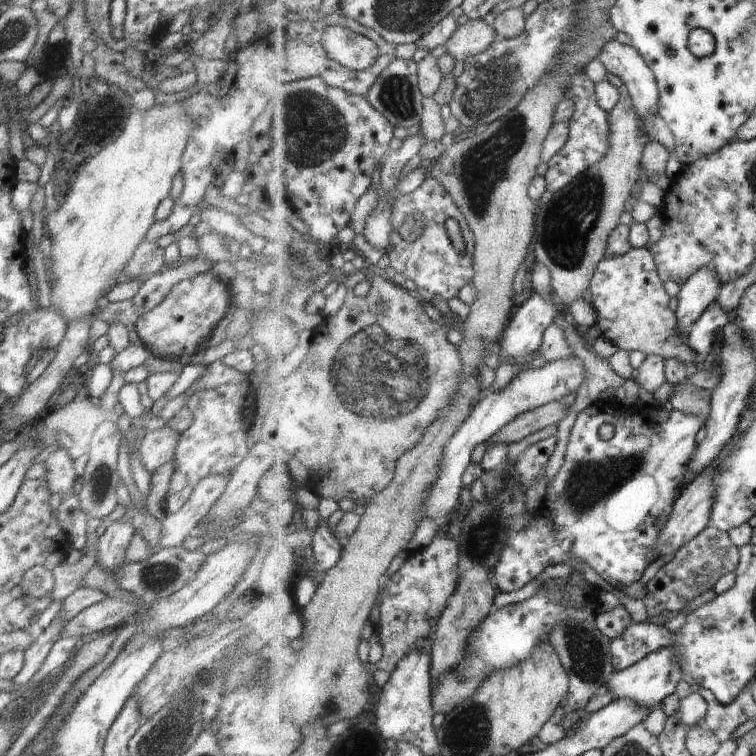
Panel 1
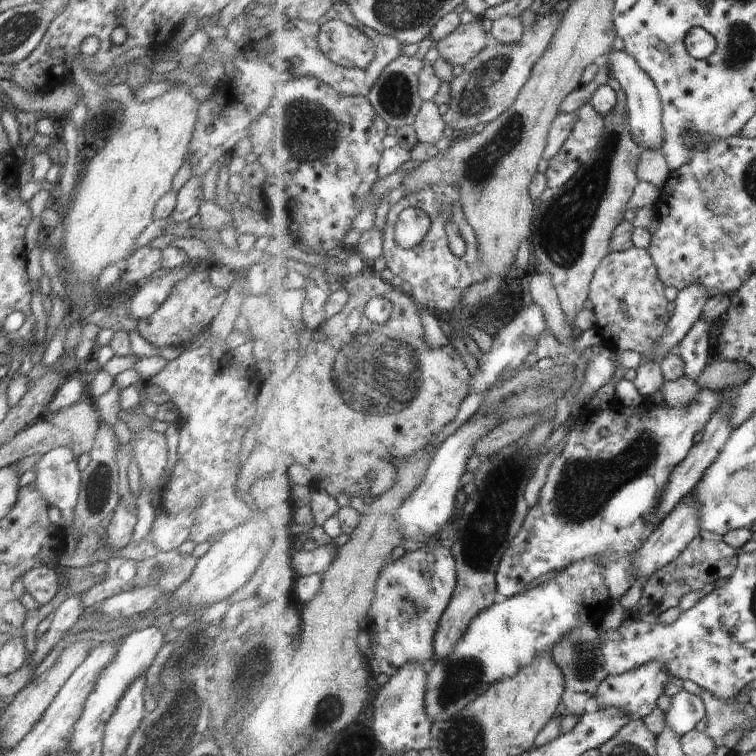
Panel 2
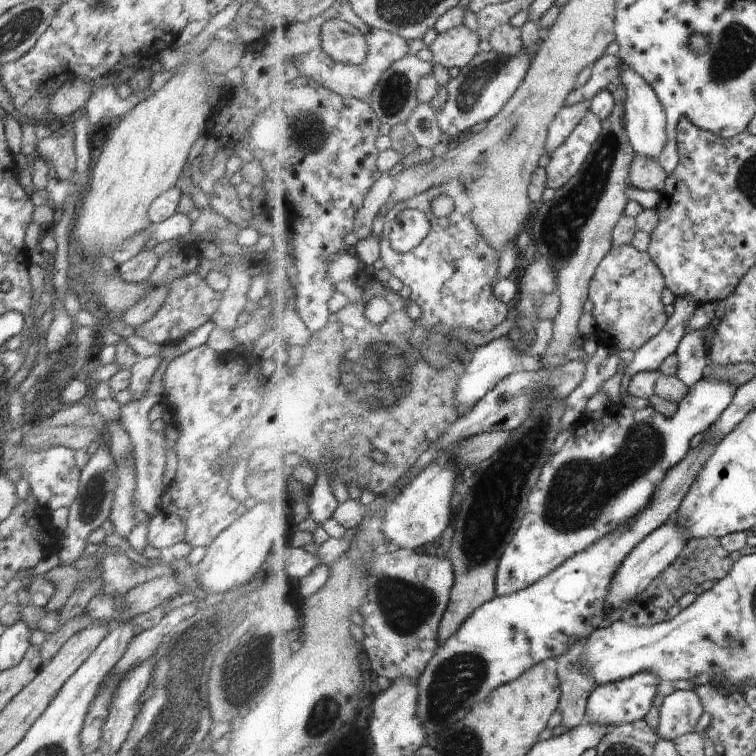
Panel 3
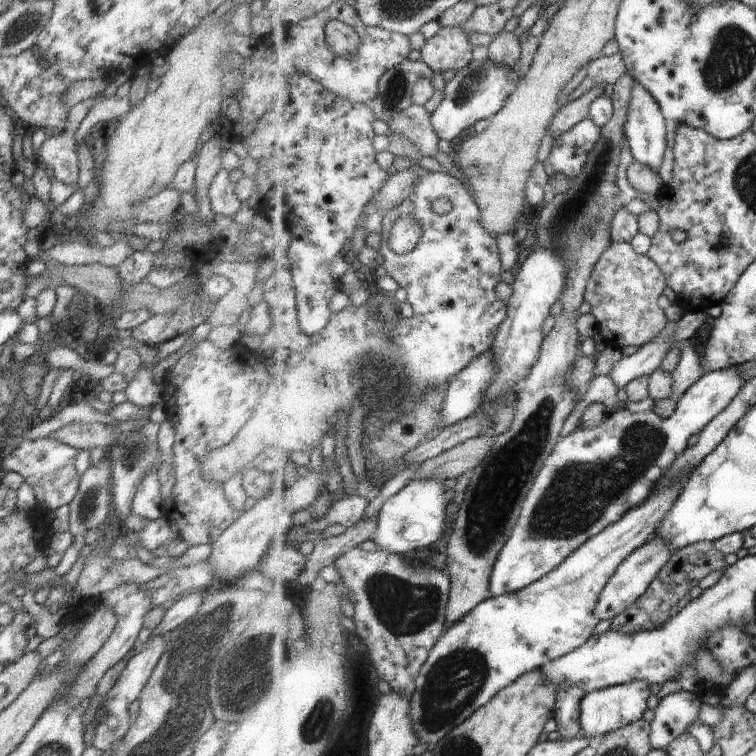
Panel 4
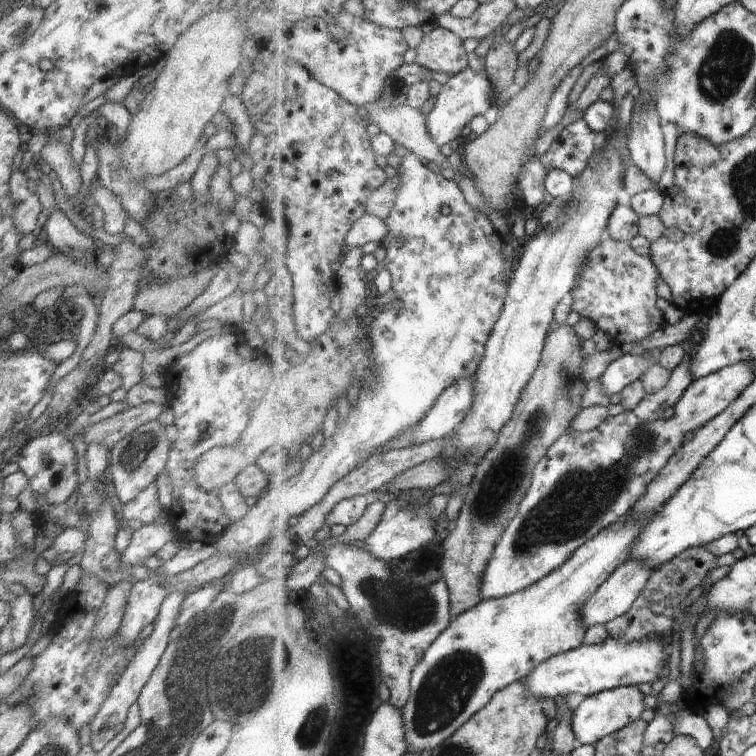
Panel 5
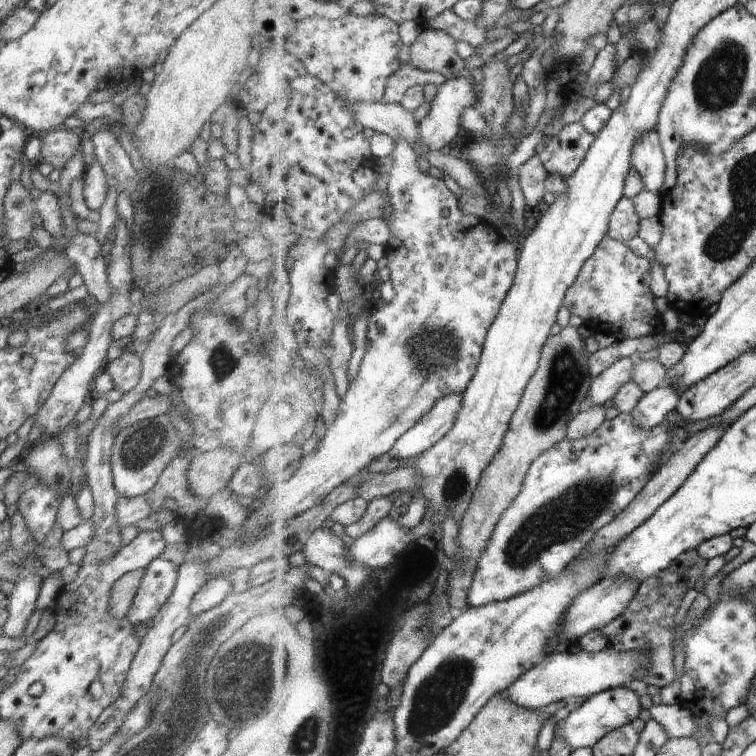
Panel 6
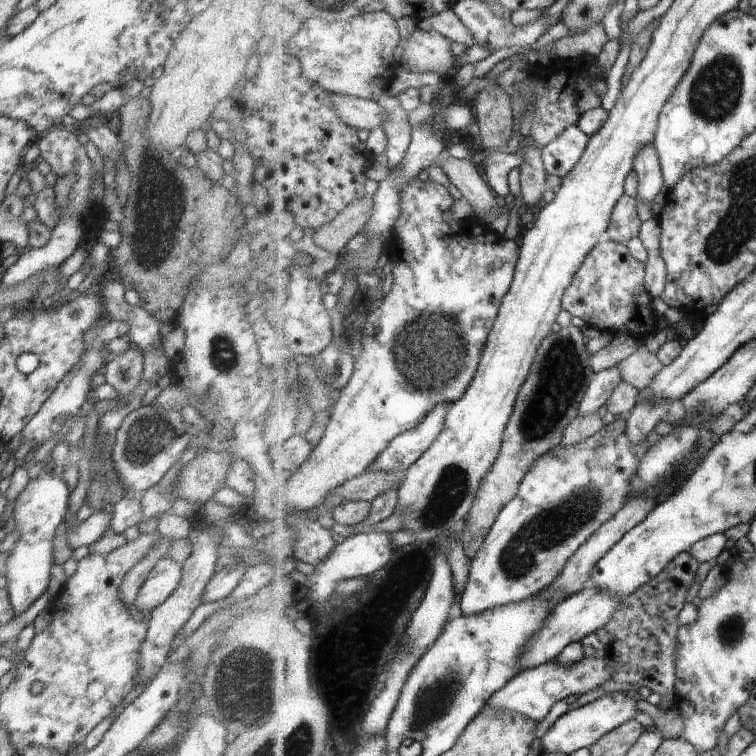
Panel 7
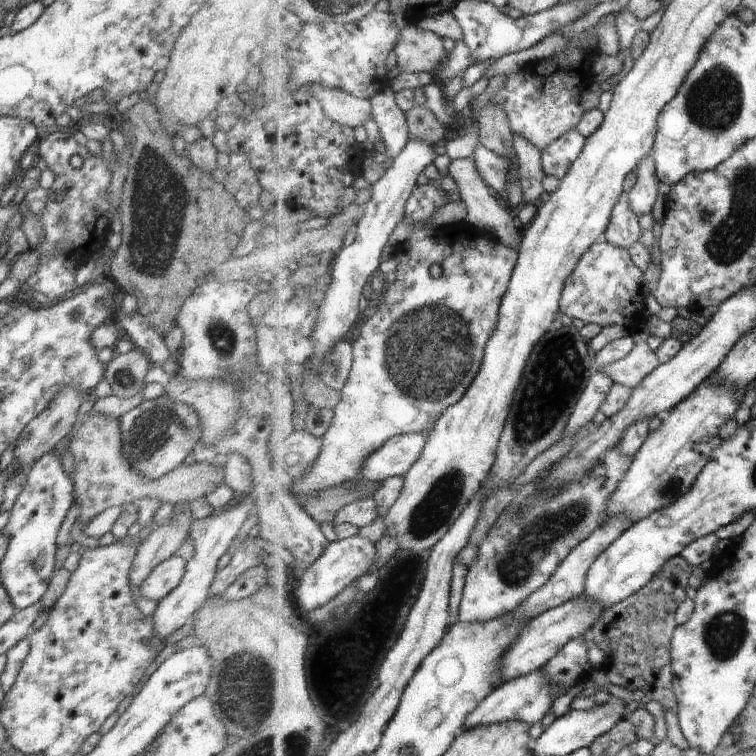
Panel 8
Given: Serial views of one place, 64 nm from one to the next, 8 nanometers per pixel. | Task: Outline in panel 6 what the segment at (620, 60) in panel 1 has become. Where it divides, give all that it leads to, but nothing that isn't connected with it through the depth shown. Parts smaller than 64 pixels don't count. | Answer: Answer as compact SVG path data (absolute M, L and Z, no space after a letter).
M657 129L644 134L644 138L640 138L640 142L636 144L633 166L642 174L646 190L662 193L667 180L668 164Z

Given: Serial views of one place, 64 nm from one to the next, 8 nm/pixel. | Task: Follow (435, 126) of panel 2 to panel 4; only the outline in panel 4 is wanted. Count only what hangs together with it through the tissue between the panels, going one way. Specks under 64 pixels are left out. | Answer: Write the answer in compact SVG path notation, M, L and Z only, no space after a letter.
M412 105L407 111L396 114L397 118L388 122L390 133L396 132L404 135L410 140L413 146L415 146L422 155L434 155L440 148L440 135L434 128L433 114L428 112L428 108L424 105Z

